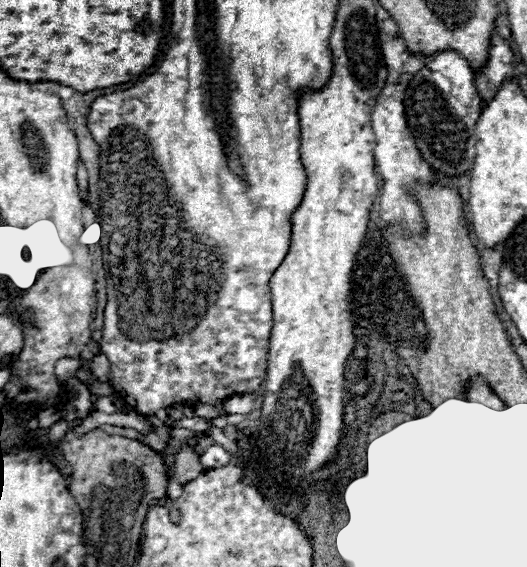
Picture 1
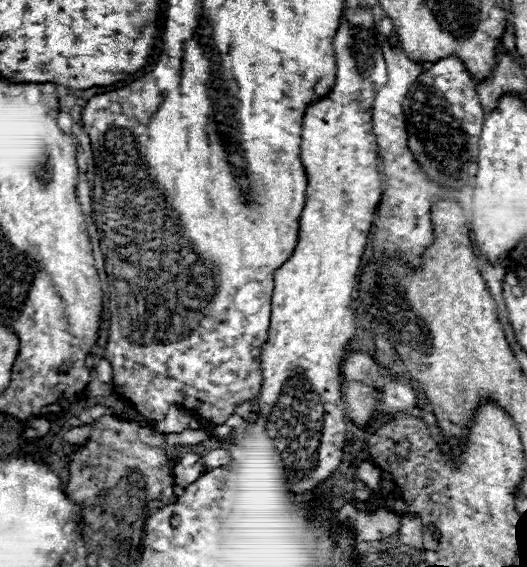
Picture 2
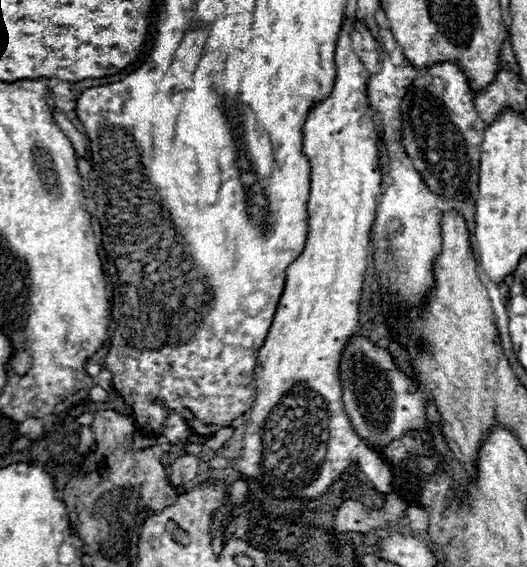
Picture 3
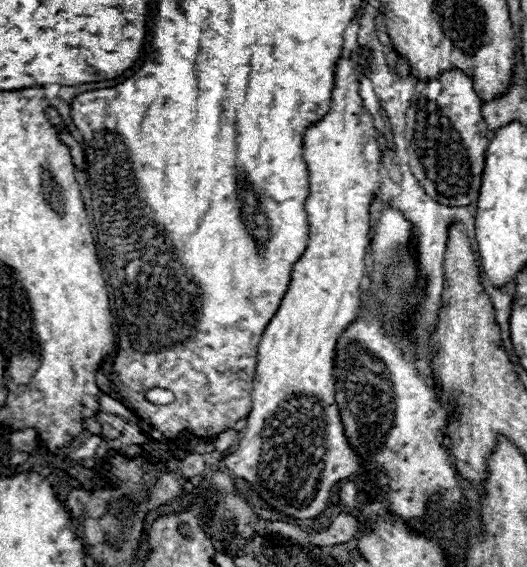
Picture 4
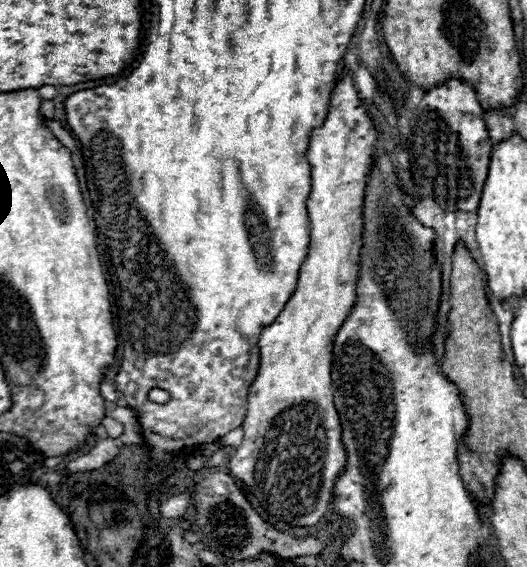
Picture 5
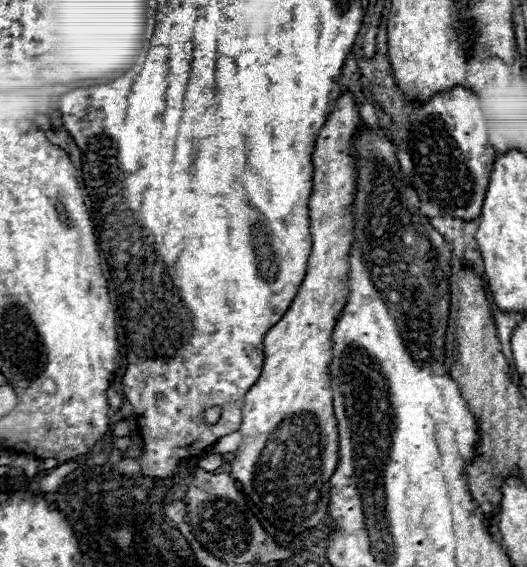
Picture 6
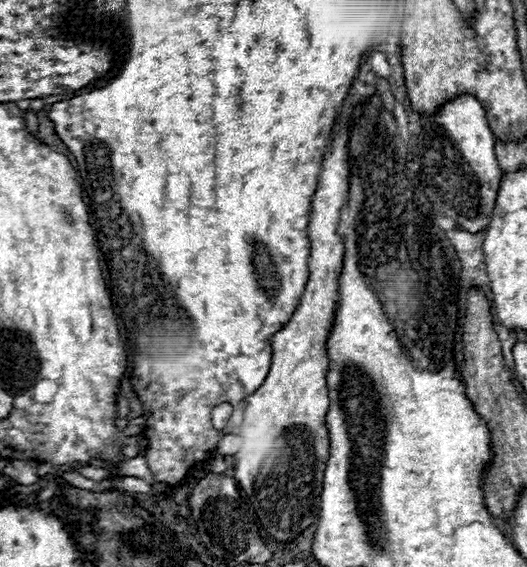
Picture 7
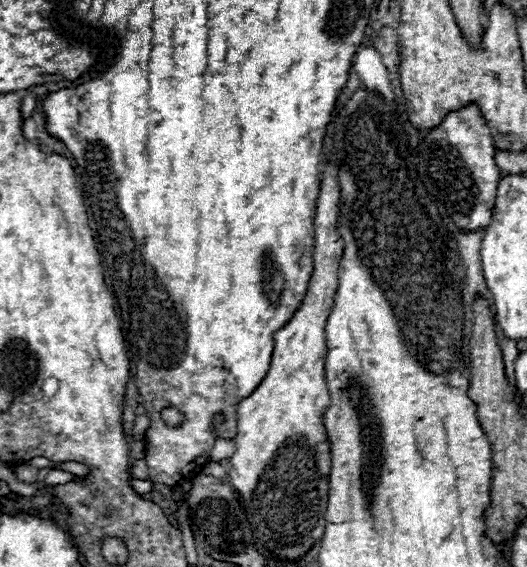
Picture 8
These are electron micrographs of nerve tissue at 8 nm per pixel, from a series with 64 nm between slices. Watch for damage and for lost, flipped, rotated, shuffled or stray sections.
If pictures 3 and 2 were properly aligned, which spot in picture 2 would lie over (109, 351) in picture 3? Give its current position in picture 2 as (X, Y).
(111, 352)

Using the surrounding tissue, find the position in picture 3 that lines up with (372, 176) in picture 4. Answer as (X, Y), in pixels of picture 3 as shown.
(372, 168)

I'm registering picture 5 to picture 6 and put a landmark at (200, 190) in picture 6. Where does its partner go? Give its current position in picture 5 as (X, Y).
(200, 190)

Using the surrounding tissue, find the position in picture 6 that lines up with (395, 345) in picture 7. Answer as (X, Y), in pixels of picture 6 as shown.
(396, 339)

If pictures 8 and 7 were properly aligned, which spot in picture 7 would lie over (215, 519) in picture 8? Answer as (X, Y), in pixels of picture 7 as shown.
(219, 519)

